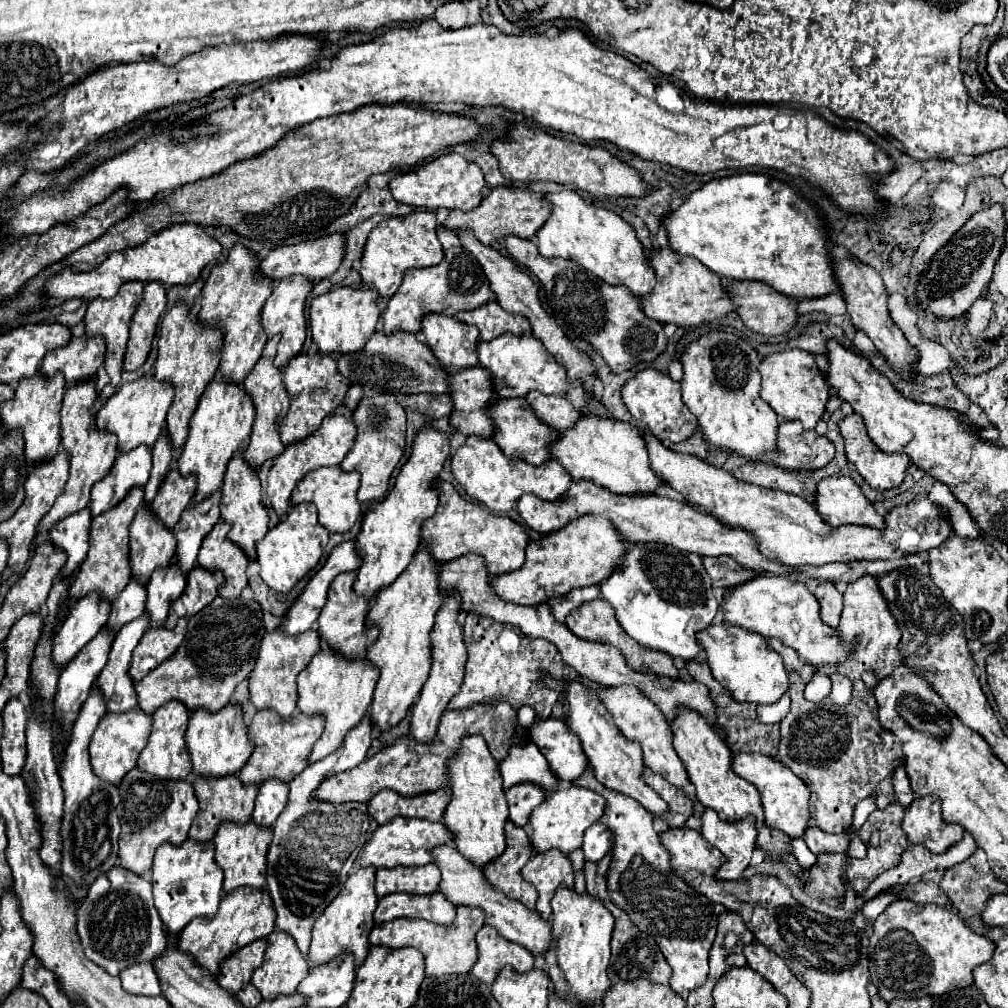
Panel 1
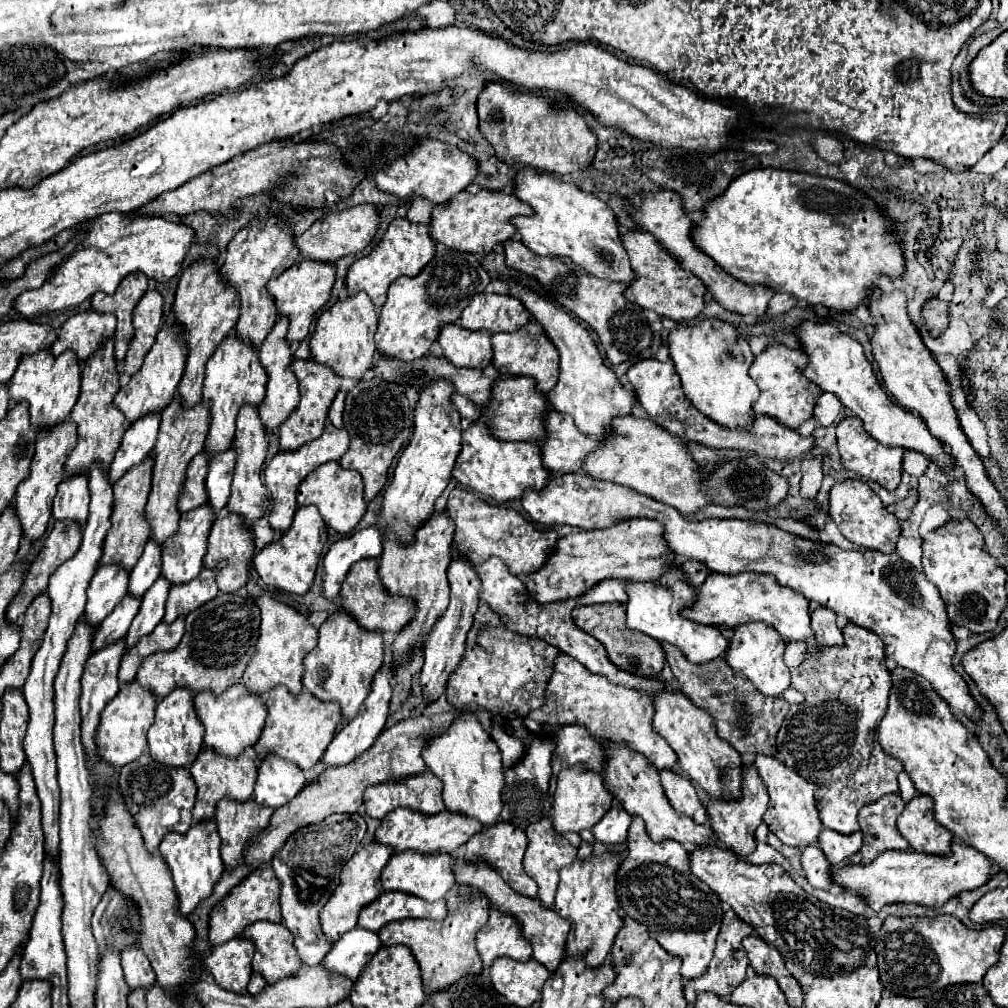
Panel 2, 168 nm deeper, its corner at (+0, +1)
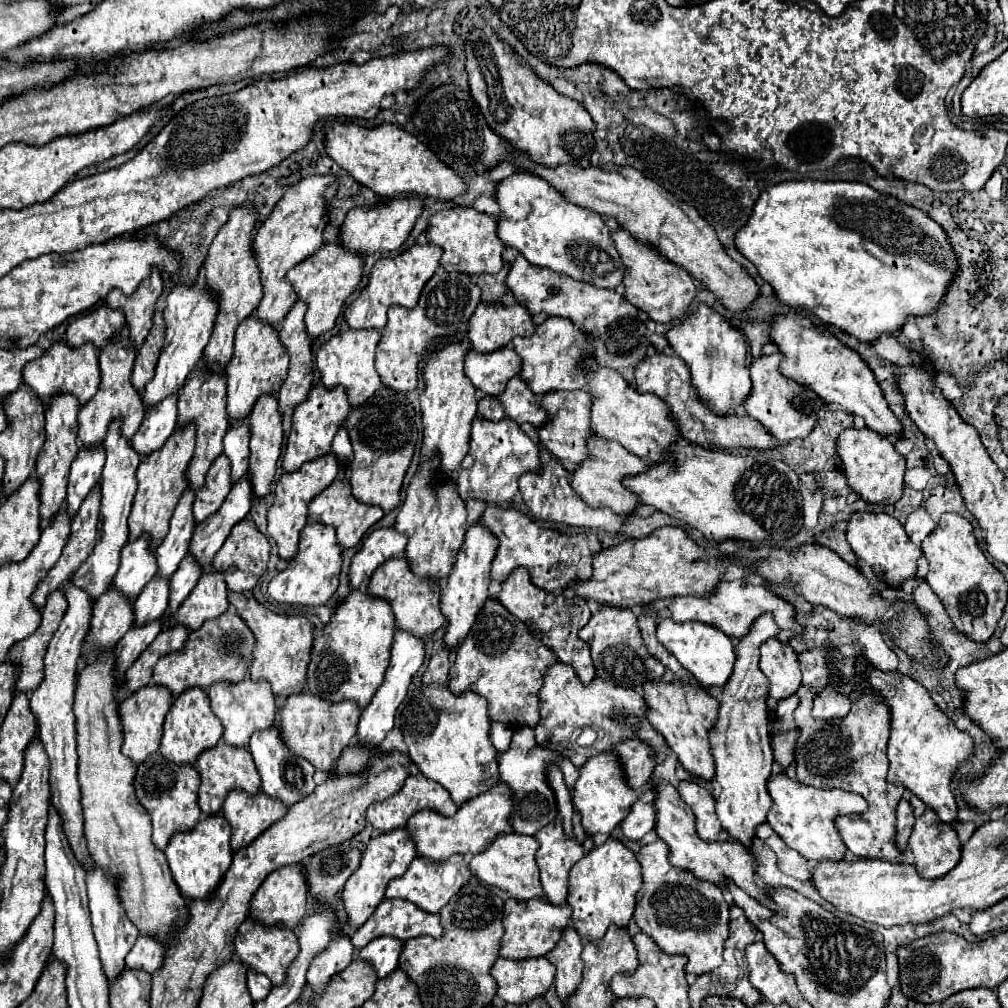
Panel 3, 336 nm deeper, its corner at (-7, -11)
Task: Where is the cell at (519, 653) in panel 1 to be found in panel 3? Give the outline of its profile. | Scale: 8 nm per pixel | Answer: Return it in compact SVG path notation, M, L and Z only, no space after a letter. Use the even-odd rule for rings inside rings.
M490 596L470 634L464 638L462 646L456 650L454 666L450 668L448 686L454 694L472 690L488 700L488 714L492 720L510 726L536 726L538 724L538 690L542 686L542 676L548 666L558 662L556 654L536 638L530 628L514 618L498 598Z

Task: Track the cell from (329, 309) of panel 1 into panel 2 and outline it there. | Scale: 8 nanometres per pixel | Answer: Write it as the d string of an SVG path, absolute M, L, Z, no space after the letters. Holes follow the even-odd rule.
M359 292L355 296L347 296L345 300L337 300L317 318L317 326L311 336L311 358L319 364L333 368L343 378L359 380L363 378L365 370L371 366L373 360L375 330L377 330L377 312L367 294Z

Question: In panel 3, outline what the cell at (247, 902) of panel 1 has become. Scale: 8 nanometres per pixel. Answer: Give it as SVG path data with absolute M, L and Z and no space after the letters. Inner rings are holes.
M292 864L292 866L282 866L278 870L274 870L258 888L258 892L252 898L252 910L250 916L258 918L260 922L272 924L272 926L280 926L280 928L292 928L296 930L296 926L302 922L302 918L306 916L308 910L308 882L306 882L306 868L304 864Z

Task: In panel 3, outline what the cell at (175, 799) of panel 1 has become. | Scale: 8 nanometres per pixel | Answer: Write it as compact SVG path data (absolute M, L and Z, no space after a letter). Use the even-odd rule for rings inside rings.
M160 752L150 754L150 758L138 764L134 788L140 804L152 816L154 824L152 842L156 848L164 850L174 832L186 832L196 826L196 822L200 820L198 786L200 786L200 774L192 764L174 764L166 760Z

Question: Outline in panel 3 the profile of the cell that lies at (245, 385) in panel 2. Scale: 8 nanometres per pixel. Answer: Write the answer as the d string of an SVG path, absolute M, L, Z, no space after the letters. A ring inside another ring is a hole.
M248 316L240 322L236 330L234 356L226 366L226 382L228 382L228 416L230 420L246 418L254 406L254 402L262 394L272 394L280 390L282 382L288 374L288 354L282 348L282 340L278 336L278 328L258 320L258 316Z

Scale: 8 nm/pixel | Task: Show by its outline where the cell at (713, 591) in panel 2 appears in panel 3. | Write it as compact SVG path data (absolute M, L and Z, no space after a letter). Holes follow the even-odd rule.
M732 580L732 582L720 582L718 590L712 596L706 598L694 598L694 596L678 596L670 602L670 616L674 622L684 622L684 620L698 620L710 626L720 628L722 632L726 632L730 638L744 638L750 632L750 626L754 624L754 620L764 614L770 612L774 614L776 624L782 630L792 630L798 628L796 620L794 620L794 608L784 602L782 598L776 598L776 594L772 594L768 588L764 588L762 582L754 582L754 580Z

